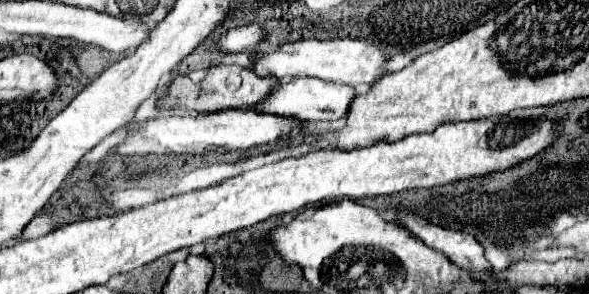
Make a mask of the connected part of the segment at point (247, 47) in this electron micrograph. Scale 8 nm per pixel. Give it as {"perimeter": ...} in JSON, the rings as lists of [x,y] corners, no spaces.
{"perimeter":[[[241,26],[241,28],[233,28],[227,30],[221,40],[219,40],[219,48],[227,54],[237,54],[237,52],[245,52],[245,54],[255,54],[257,46],[263,44],[263,36],[265,32],[259,26]]]}

